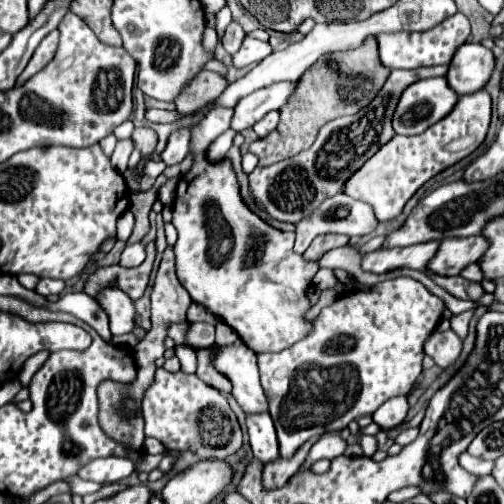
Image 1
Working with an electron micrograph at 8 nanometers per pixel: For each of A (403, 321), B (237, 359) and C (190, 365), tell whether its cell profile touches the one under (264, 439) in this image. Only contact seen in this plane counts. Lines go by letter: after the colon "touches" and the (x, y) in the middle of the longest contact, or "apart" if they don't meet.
A: touches (275, 432)
B: touches (257, 412)
C: apart

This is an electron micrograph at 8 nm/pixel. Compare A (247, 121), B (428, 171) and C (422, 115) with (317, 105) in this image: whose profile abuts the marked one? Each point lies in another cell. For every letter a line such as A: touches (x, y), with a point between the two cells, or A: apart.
A: touches (289, 97)
B: apart
C: apart

